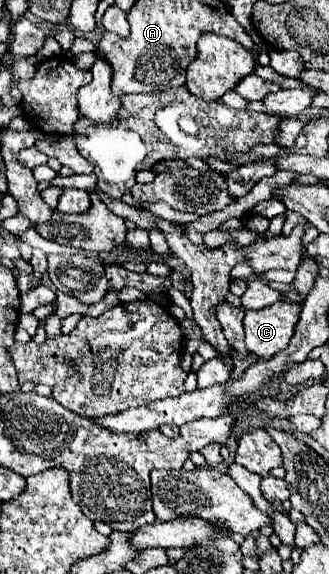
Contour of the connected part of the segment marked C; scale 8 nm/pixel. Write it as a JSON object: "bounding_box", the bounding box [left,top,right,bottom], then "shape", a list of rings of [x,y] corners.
{"bounding_box":[245,304,299,358],"shape":[[[273,304],[263,310],[245,310],[245,344],[259,358],[271,358],[289,346],[299,320],[299,304]]]}

